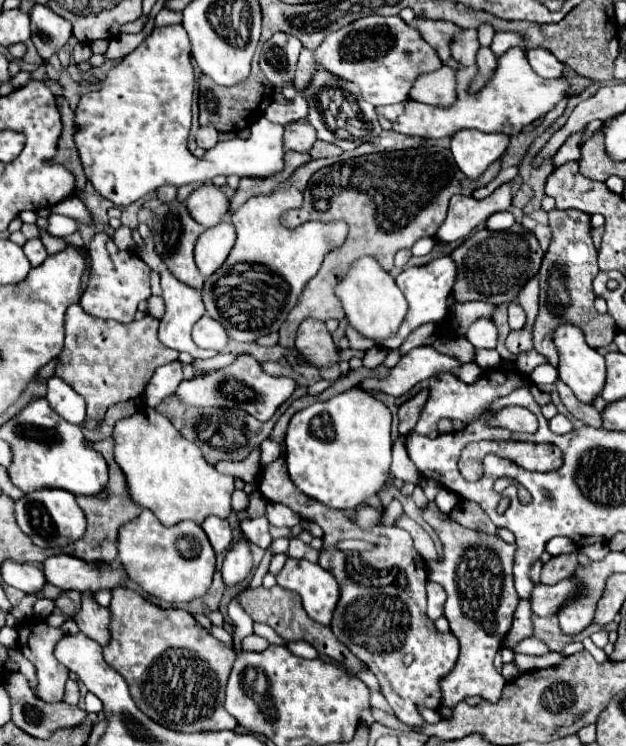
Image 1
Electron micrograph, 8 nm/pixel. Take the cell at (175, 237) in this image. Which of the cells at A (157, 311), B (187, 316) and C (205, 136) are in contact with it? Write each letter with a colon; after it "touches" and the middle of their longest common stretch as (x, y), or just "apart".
A: apart
B: touches (181, 280)
C: apart

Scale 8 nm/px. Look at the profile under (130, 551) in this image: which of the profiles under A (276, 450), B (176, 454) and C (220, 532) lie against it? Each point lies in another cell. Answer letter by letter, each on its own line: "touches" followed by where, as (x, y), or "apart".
A: apart
B: touches (172, 524)
C: touches (207, 538)

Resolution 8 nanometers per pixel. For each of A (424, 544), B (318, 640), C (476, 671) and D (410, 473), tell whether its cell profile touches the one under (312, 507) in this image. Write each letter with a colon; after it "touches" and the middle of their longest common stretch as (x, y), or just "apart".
A: touches (412, 540)
B: touches (346, 647)
C: touches (451, 669)
D: apart

